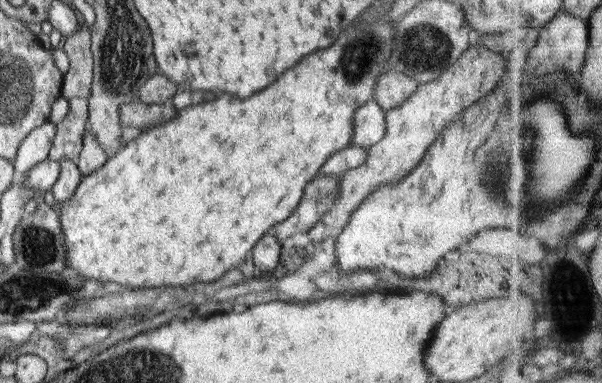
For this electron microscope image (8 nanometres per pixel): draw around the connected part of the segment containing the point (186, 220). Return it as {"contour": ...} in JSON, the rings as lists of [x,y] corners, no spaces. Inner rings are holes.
{"contour":[[[372,23],[366,29],[352,25],[336,39],[332,47],[304,57],[300,65],[284,71],[276,83],[272,83],[270,87],[266,87],[264,91],[252,97],[242,99],[224,93],[218,99],[215,97],[210,100],[210,103],[192,105],[178,111],[176,117],[172,117],[164,124],[142,129],[139,136],[120,147],[114,155],[109,156],[102,167],[95,169],[88,177],[83,177],[74,195],[62,202],[59,219],[64,232],[67,268],[101,283],[110,281],[110,283],[119,283],[132,289],[134,287],[176,287],[176,285],[205,286],[218,280],[232,268],[240,269],[246,259],[246,253],[254,247],[254,244],[264,234],[272,232],[275,224],[291,216],[302,199],[306,185],[318,177],[319,169],[328,157],[350,145],[354,113],[360,107],[364,107],[368,100],[373,99],[374,86],[378,77],[391,70],[391,67],[388,67],[388,55],[392,53],[392,33],[394,29],[388,23]]]}

